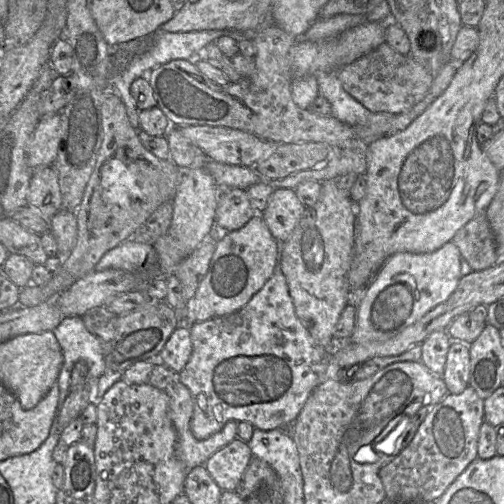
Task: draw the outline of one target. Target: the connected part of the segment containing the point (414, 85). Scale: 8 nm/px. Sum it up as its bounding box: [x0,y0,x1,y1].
[338,43,433,115]

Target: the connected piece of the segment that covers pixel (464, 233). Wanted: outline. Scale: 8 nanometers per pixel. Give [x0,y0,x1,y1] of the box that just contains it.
[452,212,496,271]

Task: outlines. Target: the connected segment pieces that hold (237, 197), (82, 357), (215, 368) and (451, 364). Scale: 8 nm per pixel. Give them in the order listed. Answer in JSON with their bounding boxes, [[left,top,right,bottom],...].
[[216,189,257,233],[53,316,106,414],[178,272,331,440],[443,341,469,394]]

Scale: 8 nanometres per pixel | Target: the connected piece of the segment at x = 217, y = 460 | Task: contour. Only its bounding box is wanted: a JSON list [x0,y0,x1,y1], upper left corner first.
[204,437,252,491]

